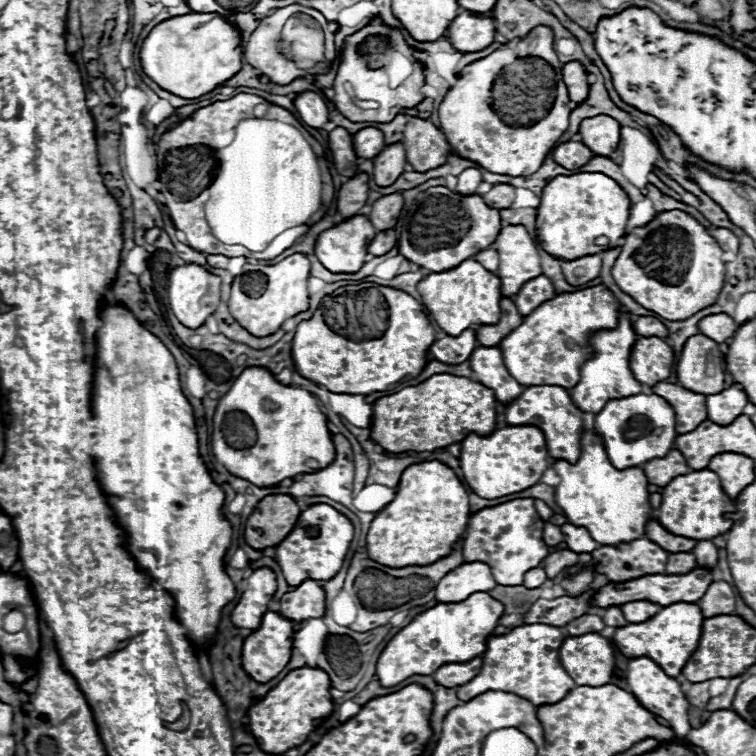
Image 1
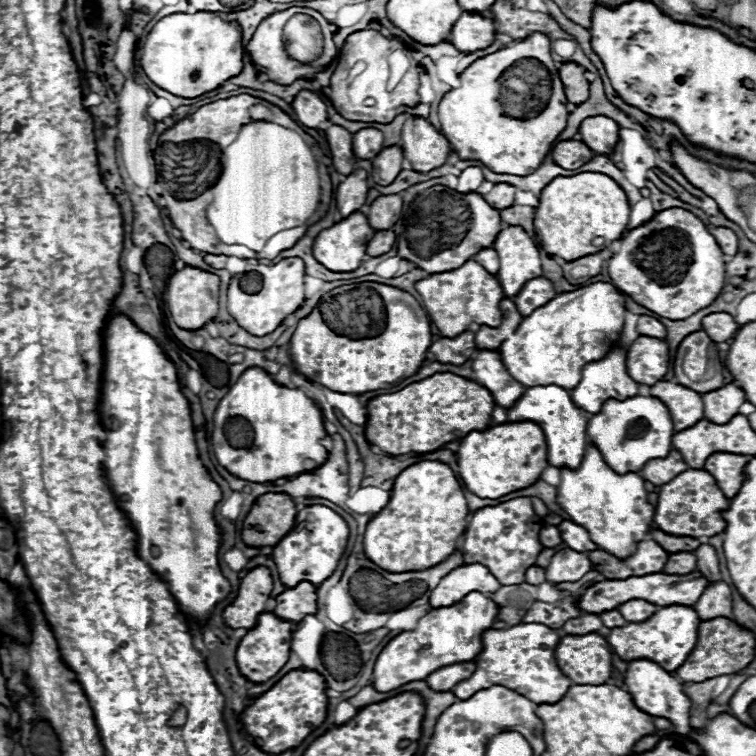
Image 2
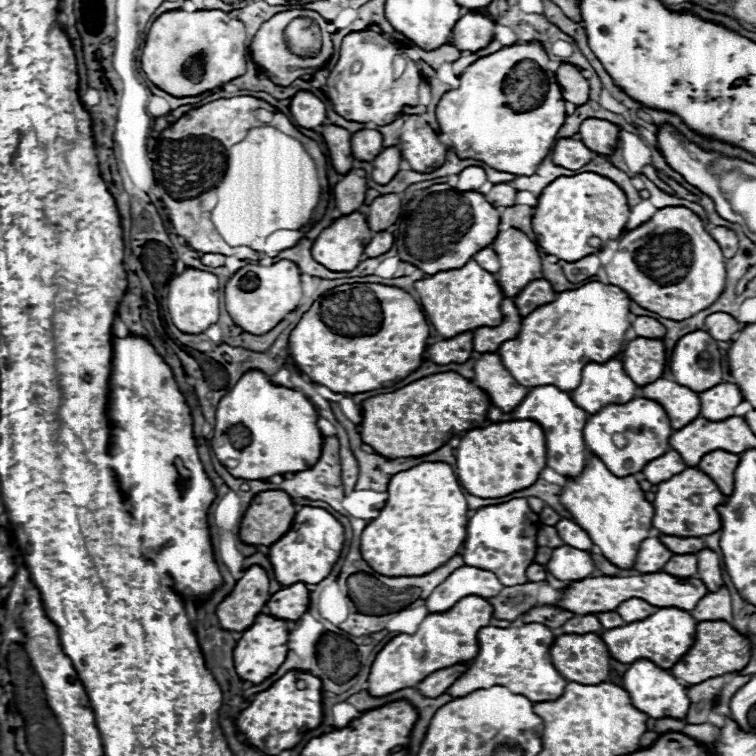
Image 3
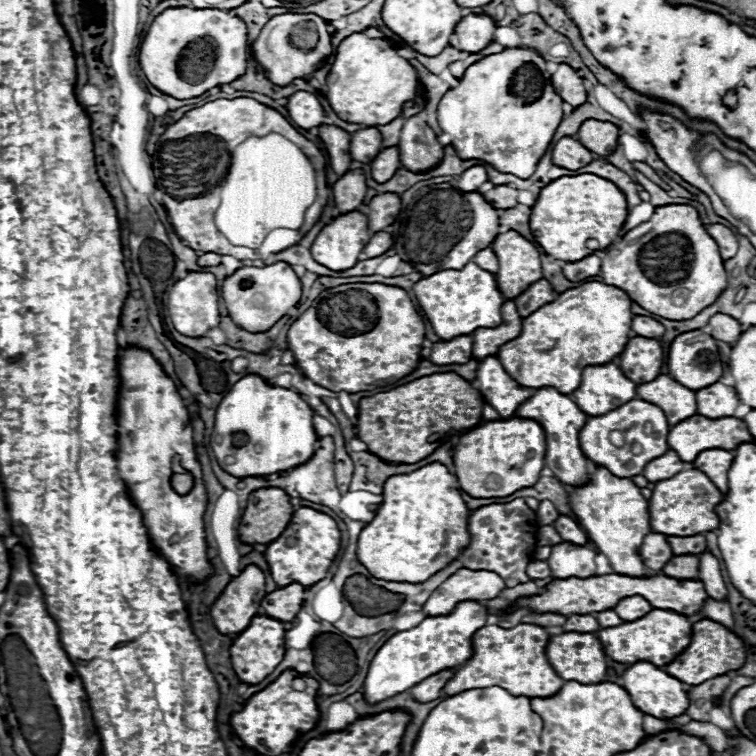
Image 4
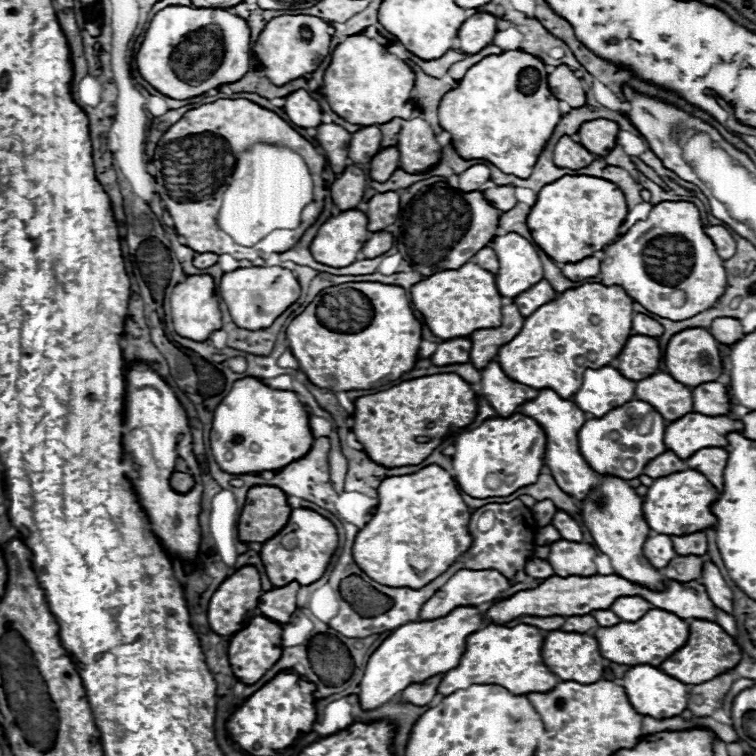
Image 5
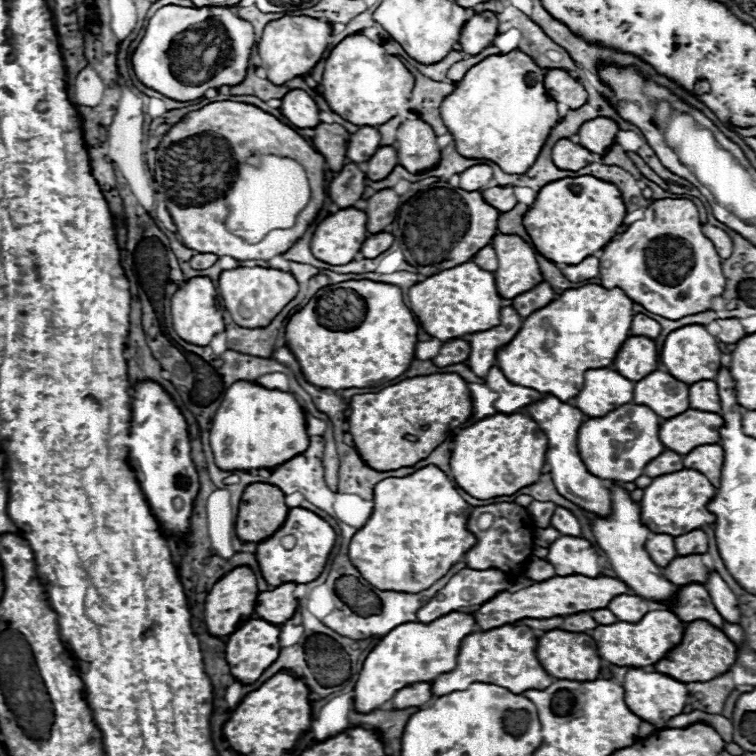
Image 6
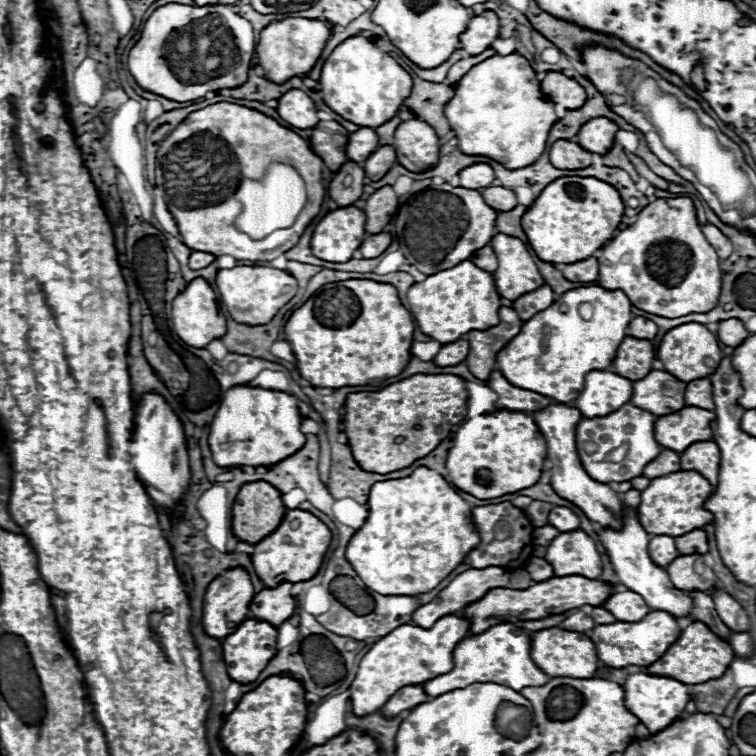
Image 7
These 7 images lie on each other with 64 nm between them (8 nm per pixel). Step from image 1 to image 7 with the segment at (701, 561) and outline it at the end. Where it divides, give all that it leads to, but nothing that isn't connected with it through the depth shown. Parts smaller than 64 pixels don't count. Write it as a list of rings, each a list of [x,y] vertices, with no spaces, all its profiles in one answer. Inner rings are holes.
[[[716,586],[716,590],[712,592],[712,598],[714,598],[714,604],[716,604],[716,612],[720,614],[720,620],[722,620],[730,630],[748,632],[750,620],[748,620],[744,608],[742,608],[726,590],[722,590],[720,586]]]

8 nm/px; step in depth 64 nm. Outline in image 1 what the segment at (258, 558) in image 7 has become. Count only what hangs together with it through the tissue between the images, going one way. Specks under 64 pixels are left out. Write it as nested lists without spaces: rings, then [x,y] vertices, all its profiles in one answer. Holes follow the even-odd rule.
[[[312,504],[308,506],[296,524],[306,524],[306,526],[318,526],[320,528],[320,536],[318,538],[308,538],[306,526],[296,526],[278,546],[276,546],[276,556],[274,560],[280,564],[282,574],[286,578],[286,582],[290,586],[298,586],[300,582],[304,582],[304,578],[312,578],[312,580],[330,580],[338,574],[338,570],[342,568],[344,556],[350,548],[350,542],[354,538],[354,526],[352,522],[340,514],[338,510],[334,510],[328,504]]]

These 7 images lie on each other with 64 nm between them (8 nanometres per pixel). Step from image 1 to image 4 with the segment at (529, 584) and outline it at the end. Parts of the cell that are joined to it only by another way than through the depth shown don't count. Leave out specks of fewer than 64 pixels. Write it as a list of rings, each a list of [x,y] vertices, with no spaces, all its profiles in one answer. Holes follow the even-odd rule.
[[[532,560],[532,562],[528,564],[526,572],[528,572],[528,578],[530,578],[530,580],[540,580],[540,578],[546,578],[546,576],[552,574],[550,568],[548,568],[548,564],[546,564],[546,562],[538,562],[538,560]]]

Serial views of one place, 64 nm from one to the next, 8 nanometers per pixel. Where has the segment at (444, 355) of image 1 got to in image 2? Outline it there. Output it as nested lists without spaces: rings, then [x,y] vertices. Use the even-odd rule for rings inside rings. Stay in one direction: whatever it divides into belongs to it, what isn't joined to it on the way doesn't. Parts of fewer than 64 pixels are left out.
[[[466,330],[462,332],[460,336],[454,336],[454,338],[440,338],[436,340],[432,346],[430,346],[430,356],[436,360],[436,362],[442,362],[442,364],[464,364],[466,360],[472,358],[476,350],[476,342],[474,342],[474,332]]]

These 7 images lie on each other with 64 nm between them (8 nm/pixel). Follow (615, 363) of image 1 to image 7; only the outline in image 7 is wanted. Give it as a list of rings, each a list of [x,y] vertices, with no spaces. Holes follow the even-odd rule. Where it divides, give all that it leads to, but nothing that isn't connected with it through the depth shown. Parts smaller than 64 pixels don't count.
[[[592,370],[586,374],[584,390],[576,398],[576,408],[584,418],[606,416],[632,398],[632,380],[608,370]]]

